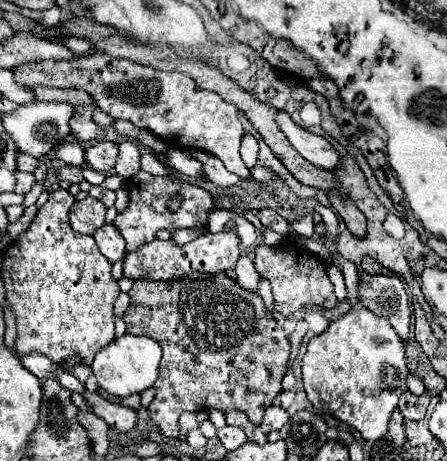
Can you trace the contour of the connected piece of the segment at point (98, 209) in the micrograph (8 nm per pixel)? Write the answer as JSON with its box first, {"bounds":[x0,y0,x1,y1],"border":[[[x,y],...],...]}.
{"bounds":[70,197,106,235],"border":[[[86,197],[84,201],[76,201],[70,209],[70,225],[76,233],[88,233],[92,235],[96,229],[104,225],[106,207],[104,203]]]}

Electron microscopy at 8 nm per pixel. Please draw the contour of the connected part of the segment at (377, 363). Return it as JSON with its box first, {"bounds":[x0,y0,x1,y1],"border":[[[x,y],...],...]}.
{"bounds":[302,307,410,441],"border":[[[366,307],[350,309],[344,317],[332,321],[324,333],[312,337],[308,341],[308,349],[302,359],[302,385],[314,409],[330,413],[336,419],[348,423],[366,441],[378,441],[380,437],[384,437],[392,411],[398,407],[400,397],[408,391],[406,387],[408,375],[410,371],[404,341],[400,341],[400,337],[394,333],[392,325],[384,321],[384,317],[376,317]]]}

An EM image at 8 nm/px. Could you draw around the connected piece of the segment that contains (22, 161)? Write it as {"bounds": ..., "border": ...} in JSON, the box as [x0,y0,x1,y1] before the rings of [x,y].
{"bounds":[16,153,38,171],"border":[[[18,153],[16,165],[18,165],[18,171],[34,171],[38,167],[38,159],[28,153]]]}

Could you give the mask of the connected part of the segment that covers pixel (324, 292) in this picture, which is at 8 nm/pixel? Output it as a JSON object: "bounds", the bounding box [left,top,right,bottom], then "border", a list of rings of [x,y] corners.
{"bounds":[254,245,338,317],"border":[[[260,245],[260,247],[256,247],[254,265],[256,265],[256,271],[260,273],[260,277],[264,277],[272,283],[276,309],[284,317],[292,317],[292,313],[304,305],[320,305],[324,309],[332,309],[338,303],[338,299],[334,295],[334,285],[326,275],[324,261],[312,253],[300,251],[294,245],[282,245],[282,247]]]}

